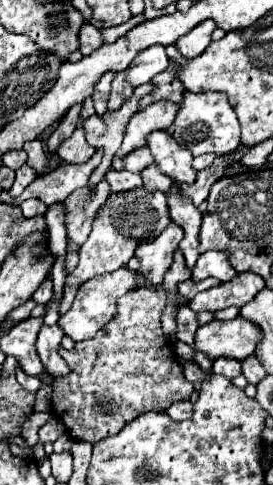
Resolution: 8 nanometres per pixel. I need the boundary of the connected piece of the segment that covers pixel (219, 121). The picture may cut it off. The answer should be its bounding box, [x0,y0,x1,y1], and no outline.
[167,91,241,157]

